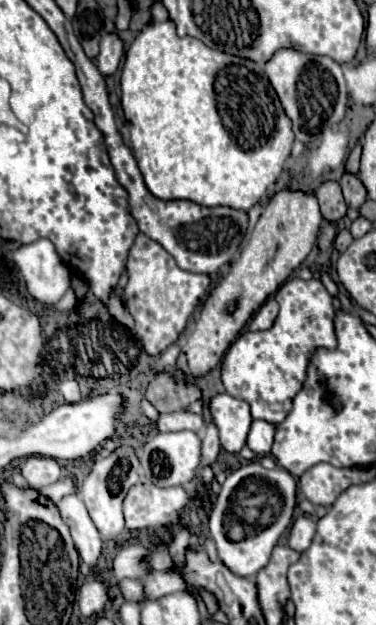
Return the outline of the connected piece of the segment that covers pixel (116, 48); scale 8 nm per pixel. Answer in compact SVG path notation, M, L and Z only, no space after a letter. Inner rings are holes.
M108 34L100 42L100 54L96 58L96 68L102 76L112 76L120 64L120 58L124 56L124 46L116 34Z

